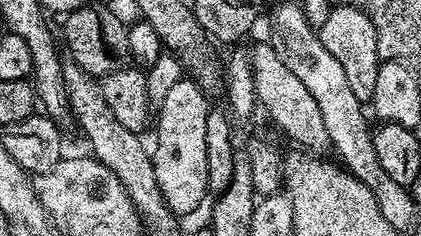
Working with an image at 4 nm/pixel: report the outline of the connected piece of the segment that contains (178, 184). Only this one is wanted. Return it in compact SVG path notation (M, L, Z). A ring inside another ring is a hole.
M183 77L163 97L155 115L157 144L152 144L151 154L155 181L159 181L161 196L173 214L178 217L189 215L210 194L207 181L207 117L211 104L205 100L201 87Z

